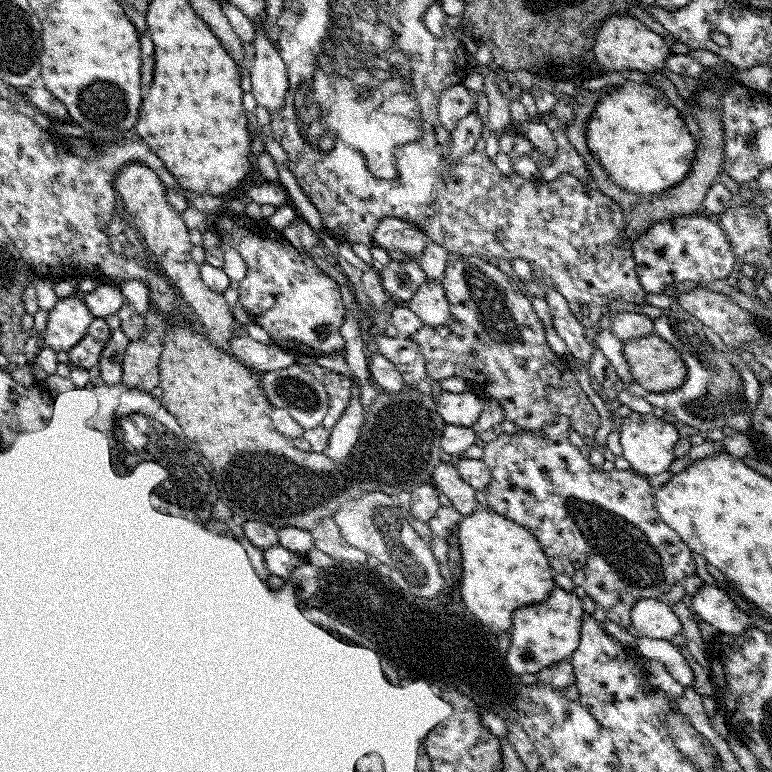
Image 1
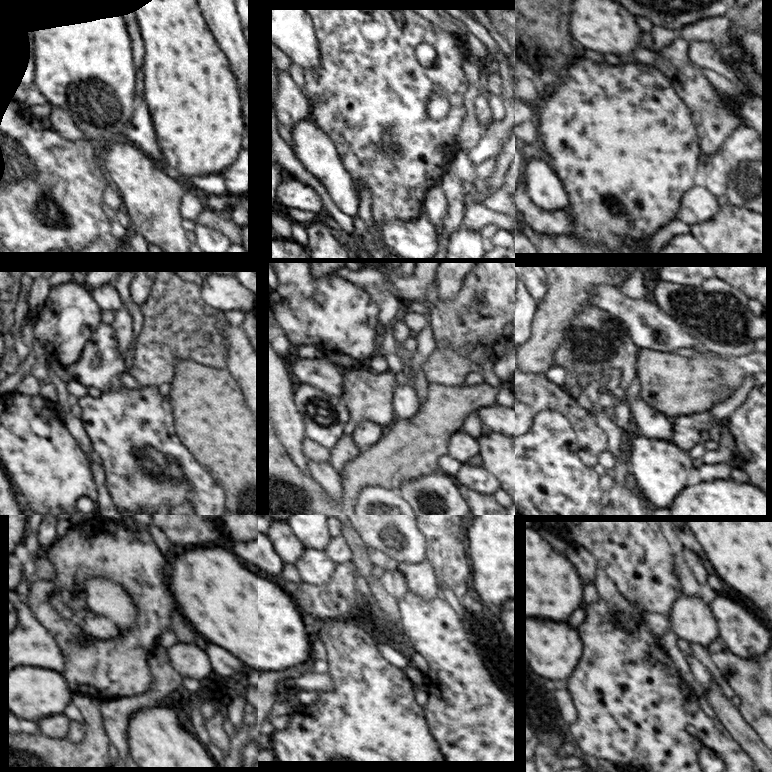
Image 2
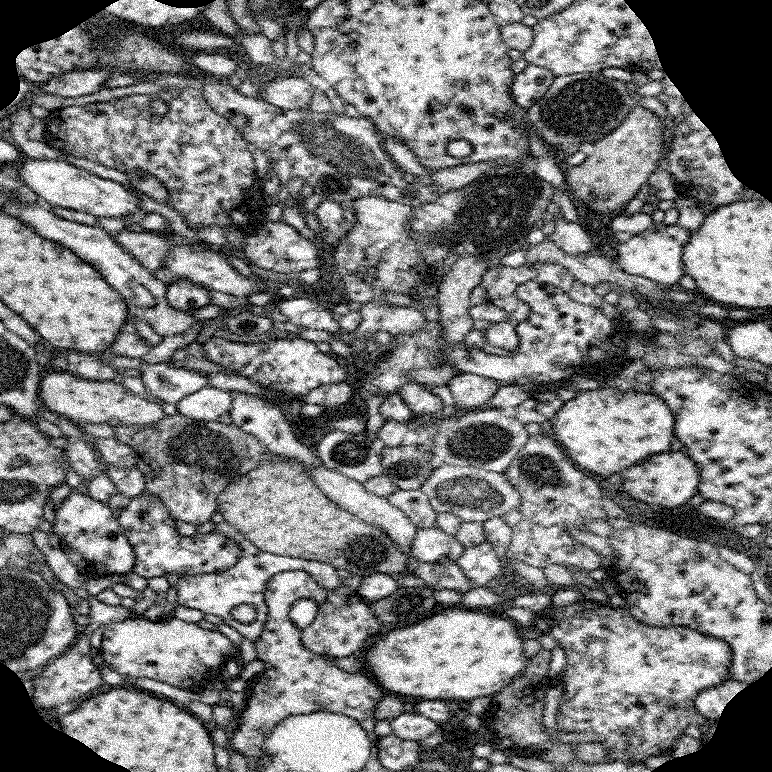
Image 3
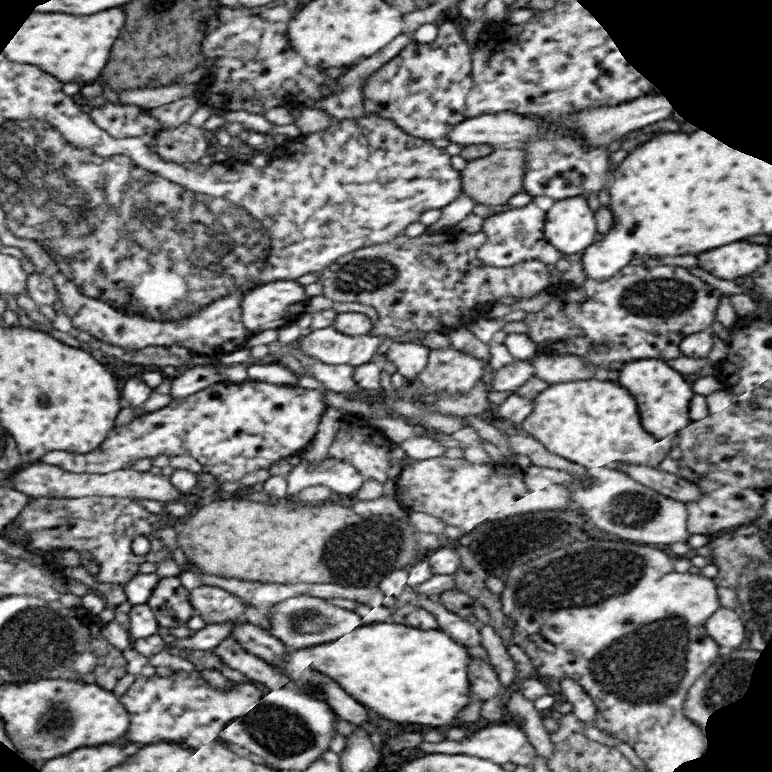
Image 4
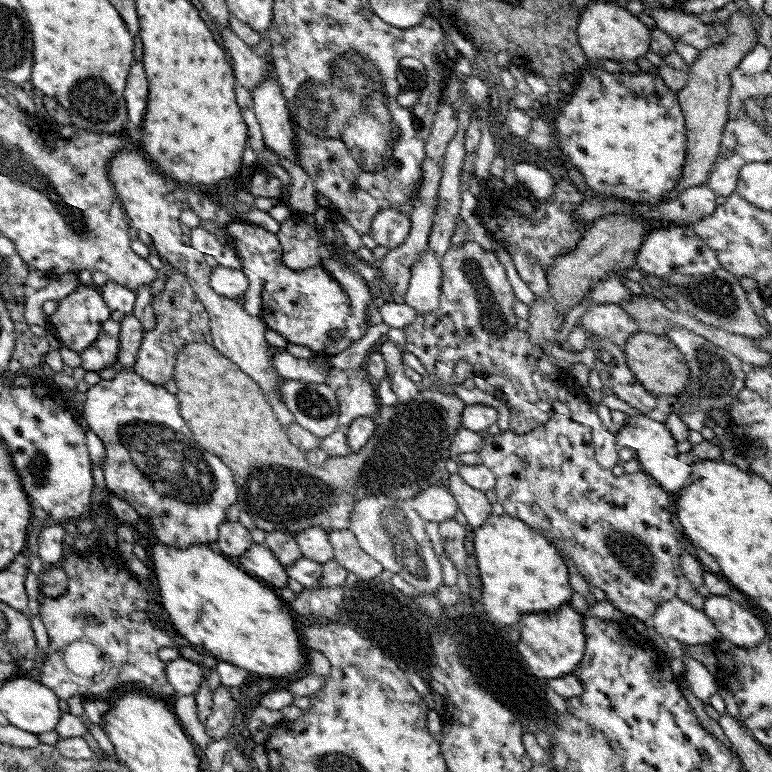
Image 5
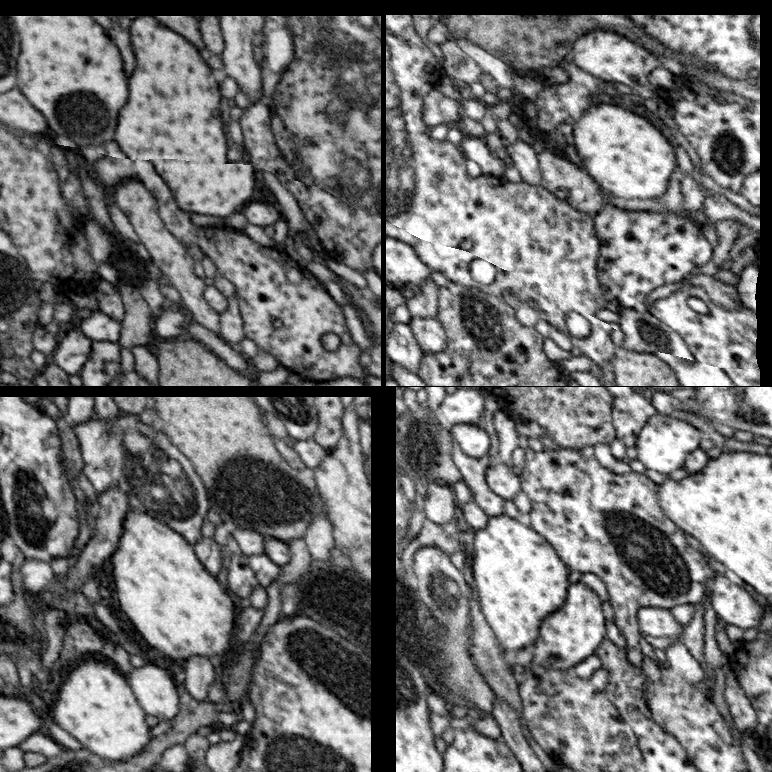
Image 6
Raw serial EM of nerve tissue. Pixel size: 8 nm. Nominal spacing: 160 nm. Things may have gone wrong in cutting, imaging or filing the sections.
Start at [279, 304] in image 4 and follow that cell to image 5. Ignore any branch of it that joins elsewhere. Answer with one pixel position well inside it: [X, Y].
[389, 229]

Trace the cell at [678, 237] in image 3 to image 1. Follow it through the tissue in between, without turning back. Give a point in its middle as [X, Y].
[648, 444]

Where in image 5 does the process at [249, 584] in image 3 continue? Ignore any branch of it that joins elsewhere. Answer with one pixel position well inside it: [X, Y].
[151, 461]

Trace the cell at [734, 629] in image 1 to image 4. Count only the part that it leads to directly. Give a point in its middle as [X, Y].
[736, 259]

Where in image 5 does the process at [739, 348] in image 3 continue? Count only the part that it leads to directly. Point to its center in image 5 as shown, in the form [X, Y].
[675, 619]

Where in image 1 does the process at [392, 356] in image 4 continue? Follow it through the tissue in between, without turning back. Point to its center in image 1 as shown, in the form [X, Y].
[458, 409]

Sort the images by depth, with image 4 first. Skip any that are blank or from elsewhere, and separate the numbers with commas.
4, 6, 1, 5, 2, 3

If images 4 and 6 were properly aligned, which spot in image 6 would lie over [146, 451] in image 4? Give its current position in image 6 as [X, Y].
[209, 258]

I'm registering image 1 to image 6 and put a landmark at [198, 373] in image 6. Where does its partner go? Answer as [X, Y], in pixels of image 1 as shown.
[190, 353]

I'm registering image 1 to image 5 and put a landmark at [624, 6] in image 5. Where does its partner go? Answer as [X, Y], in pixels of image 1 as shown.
[634, 10]

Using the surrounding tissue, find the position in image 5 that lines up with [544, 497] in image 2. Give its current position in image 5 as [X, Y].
[560, 491]

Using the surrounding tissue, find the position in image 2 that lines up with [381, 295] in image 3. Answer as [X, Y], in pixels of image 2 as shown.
[454, 320]

